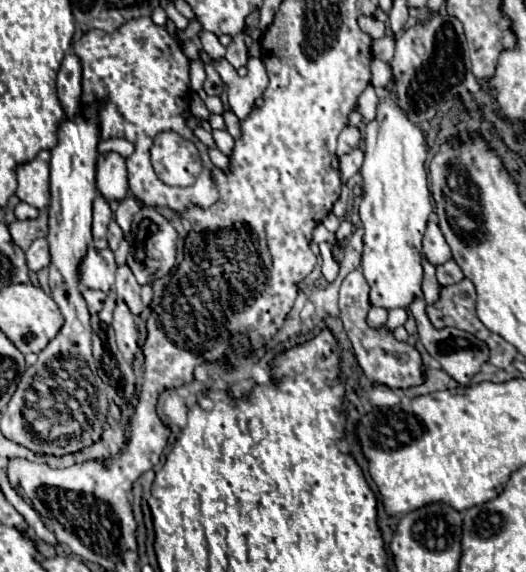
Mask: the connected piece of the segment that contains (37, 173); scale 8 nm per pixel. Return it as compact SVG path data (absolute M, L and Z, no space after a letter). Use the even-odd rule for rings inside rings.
M41 150L33 160L17 166L17 196L35 206L37 210L45 210L49 206L49 150Z

